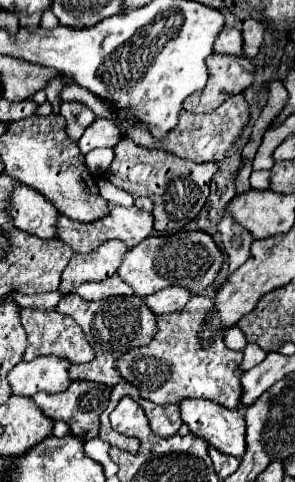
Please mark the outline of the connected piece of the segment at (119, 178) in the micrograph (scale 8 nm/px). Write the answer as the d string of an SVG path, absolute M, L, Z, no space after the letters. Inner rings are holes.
M125 137L117 143L115 159L107 169L105 177L113 185L117 185L119 189L125 189L135 197L147 195L155 205L153 209L155 229L159 233L175 233L175 231L181 231L189 221L193 221L203 209L205 199L209 195L209 181L215 171L217 171L217 165L211 161L193 163L161 149L141 147L129 141L129 137Z

